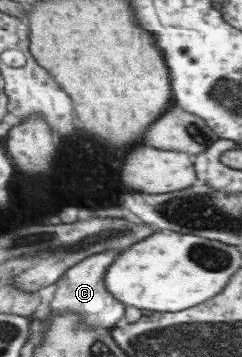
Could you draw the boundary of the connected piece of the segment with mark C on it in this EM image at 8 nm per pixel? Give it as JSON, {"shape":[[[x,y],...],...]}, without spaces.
{"shape":[[[105,249],[97,254],[91,254],[87,259],[69,267],[69,270],[63,274],[63,285],[61,279],[57,279],[57,287],[53,292],[53,299],[49,302],[49,310],[53,314],[61,314],[61,312],[71,312],[77,314],[77,318],[81,320],[81,326],[89,326],[89,328],[112,328],[115,322],[124,316],[125,306],[115,300],[107,290],[105,290],[105,271],[108,270],[113,259],[117,258],[121,250]]]}

